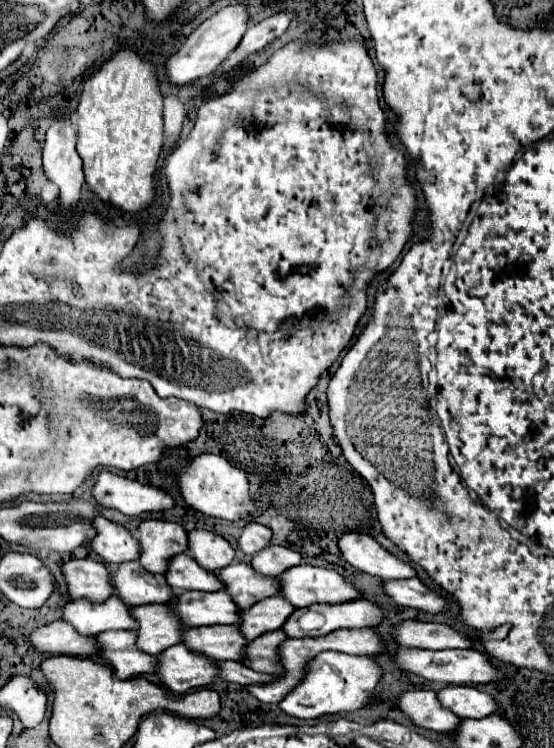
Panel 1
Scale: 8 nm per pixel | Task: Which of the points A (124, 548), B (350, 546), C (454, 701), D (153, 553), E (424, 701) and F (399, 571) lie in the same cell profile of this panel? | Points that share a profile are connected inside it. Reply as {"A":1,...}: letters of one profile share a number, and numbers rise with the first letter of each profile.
{"A":1,"B":2,"C":3,"D":4,"E":5,"F":2}

